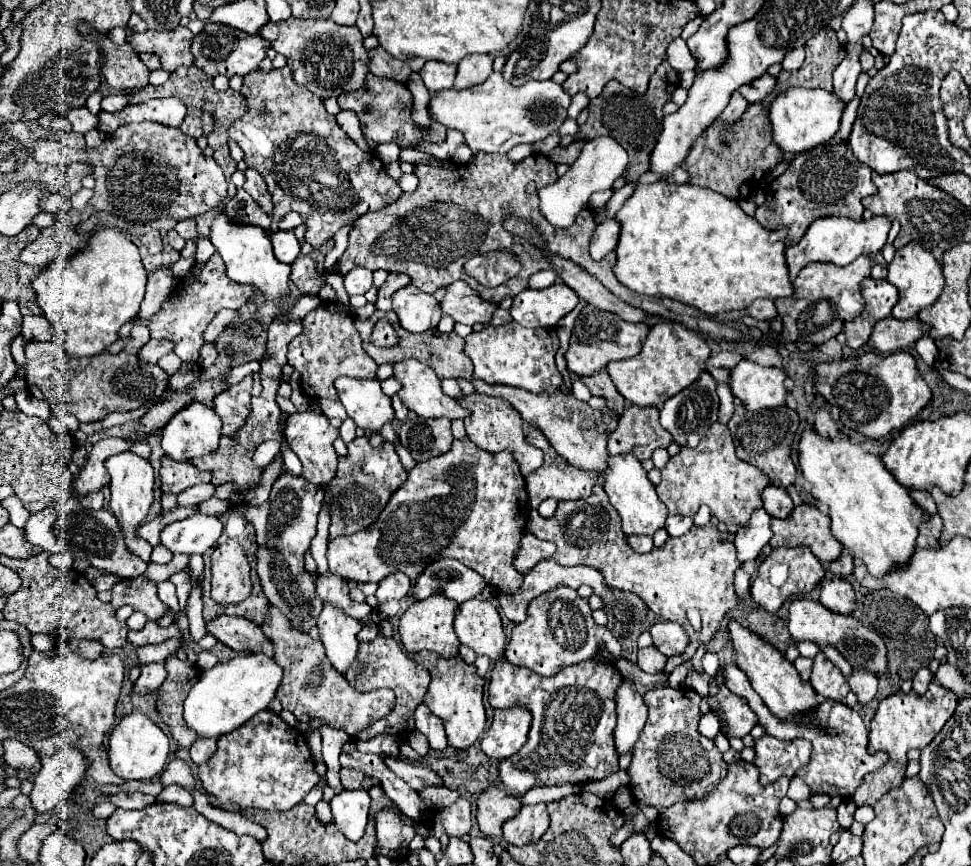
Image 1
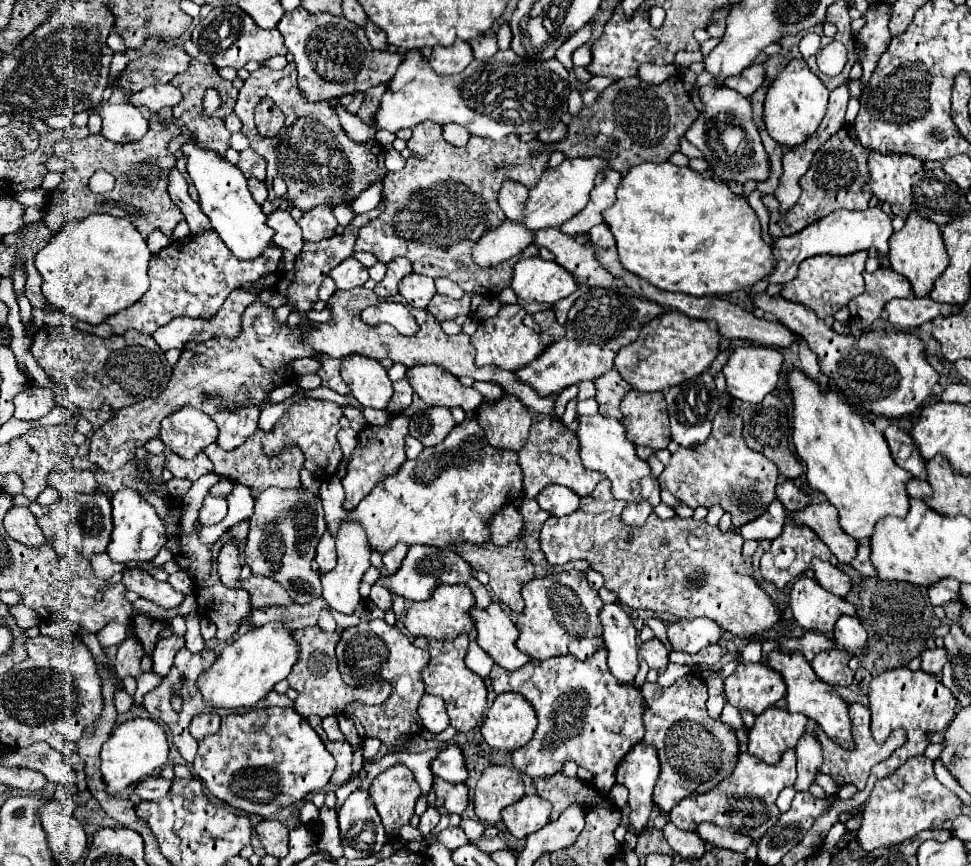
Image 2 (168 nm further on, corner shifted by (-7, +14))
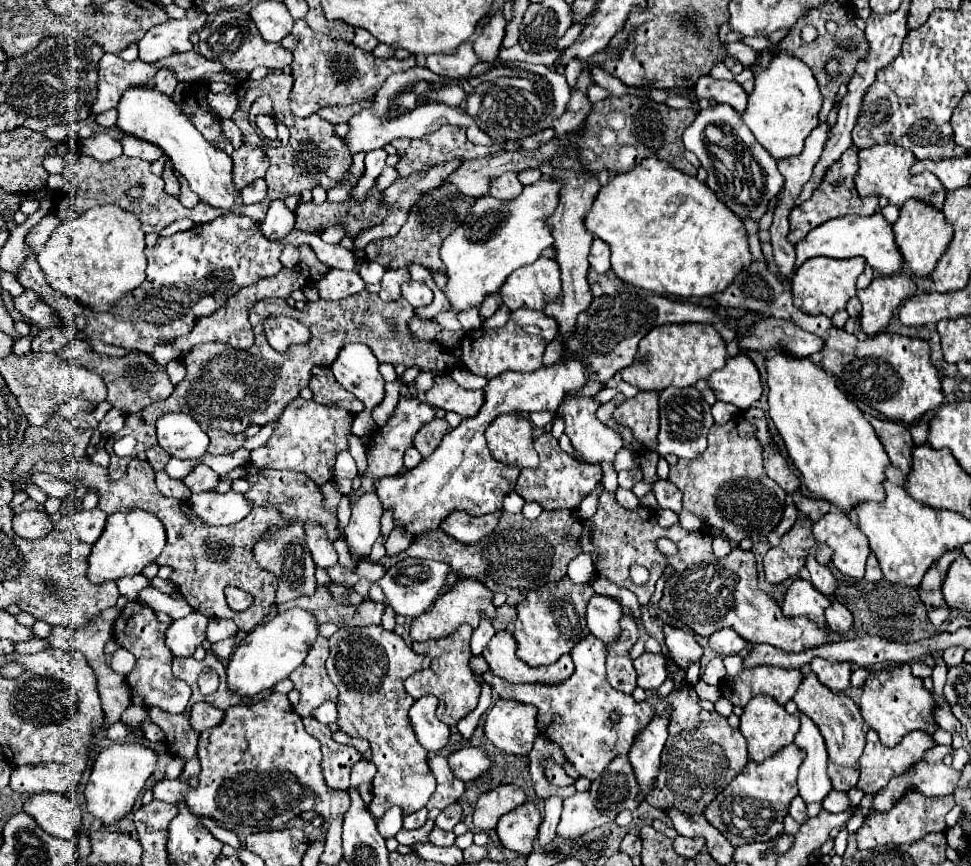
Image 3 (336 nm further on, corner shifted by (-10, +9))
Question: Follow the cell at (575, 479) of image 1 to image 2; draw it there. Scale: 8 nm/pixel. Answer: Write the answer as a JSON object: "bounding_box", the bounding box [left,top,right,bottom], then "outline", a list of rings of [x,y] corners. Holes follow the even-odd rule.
{"bounding_box":[518,417,602,499],"outline":[[[544,417],[530,427],[528,443],[524,445],[524,449],[518,451],[518,457],[524,473],[524,493],[528,499],[536,499],[540,491],[552,483],[570,487],[576,495],[584,497],[594,491],[602,477],[600,473],[584,469],[584,465],[580,465],[580,445],[576,445],[576,433],[550,417]]]}

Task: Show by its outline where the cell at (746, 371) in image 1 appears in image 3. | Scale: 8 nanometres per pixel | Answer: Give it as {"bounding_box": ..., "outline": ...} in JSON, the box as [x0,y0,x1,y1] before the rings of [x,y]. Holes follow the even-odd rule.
{"bounding_box":[707,354,763,410],"outline":[[[745,354],[729,358],[721,370],[715,370],[707,378],[707,386],[715,392],[717,400],[741,410],[755,404],[763,394],[759,372]]]}

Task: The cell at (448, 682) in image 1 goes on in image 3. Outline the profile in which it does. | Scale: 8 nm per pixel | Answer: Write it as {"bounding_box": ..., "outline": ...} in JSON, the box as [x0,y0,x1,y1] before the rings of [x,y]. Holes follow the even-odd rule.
{"bounding_box":[405,624,481,728],"outline":[[[463,624],[459,626],[459,630],[455,630],[455,634],[449,634],[447,638],[439,638],[439,640],[431,640],[431,642],[413,642],[411,648],[417,654],[425,654],[431,658],[431,666],[423,672],[411,674],[409,678],[405,678],[405,690],[413,700],[423,698],[425,694],[433,694],[439,700],[437,706],[437,718],[441,722],[445,722],[449,728],[453,728],[463,716],[467,716],[479,702],[479,694],[481,694],[481,686],[473,680],[473,672],[469,668],[469,660],[471,660],[471,648],[469,648],[469,640],[471,640],[473,628]]]}

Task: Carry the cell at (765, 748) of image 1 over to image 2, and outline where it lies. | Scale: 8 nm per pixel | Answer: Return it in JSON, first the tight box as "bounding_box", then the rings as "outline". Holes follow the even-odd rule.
{"bounding_box":[748,707,808,765],"outline":[[[770,707],[760,717],[756,717],[754,727],[750,729],[748,753],[770,765],[776,765],[782,753],[796,747],[796,741],[800,741],[800,737],[806,733],[806,723],[808,719],[804,715]]]}

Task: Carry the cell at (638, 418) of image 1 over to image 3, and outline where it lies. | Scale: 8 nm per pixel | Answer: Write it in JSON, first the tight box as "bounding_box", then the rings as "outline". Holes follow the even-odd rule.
{"bounding_box":[613,392,659,450],"outline":[[[639,392],[635,398],[625,400],[615,412],[613,418],[631,428],[633,438],[645,444],[647,450],[655,450],[657,432],[659,432],[659,396],[657,392]]]}

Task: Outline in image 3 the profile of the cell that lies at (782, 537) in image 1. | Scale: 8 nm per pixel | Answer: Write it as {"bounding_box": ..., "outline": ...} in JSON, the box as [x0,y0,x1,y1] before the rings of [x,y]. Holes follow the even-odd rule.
{"bounding_box":[813,512,871,580],"outline":[[[829,512],[813,524],[813,534],[817,542],[833,548],[833,566],[851,578],[861,580],[865,574],[865,562],[871,554],[867,536],[851,522],[845,514]]]}

